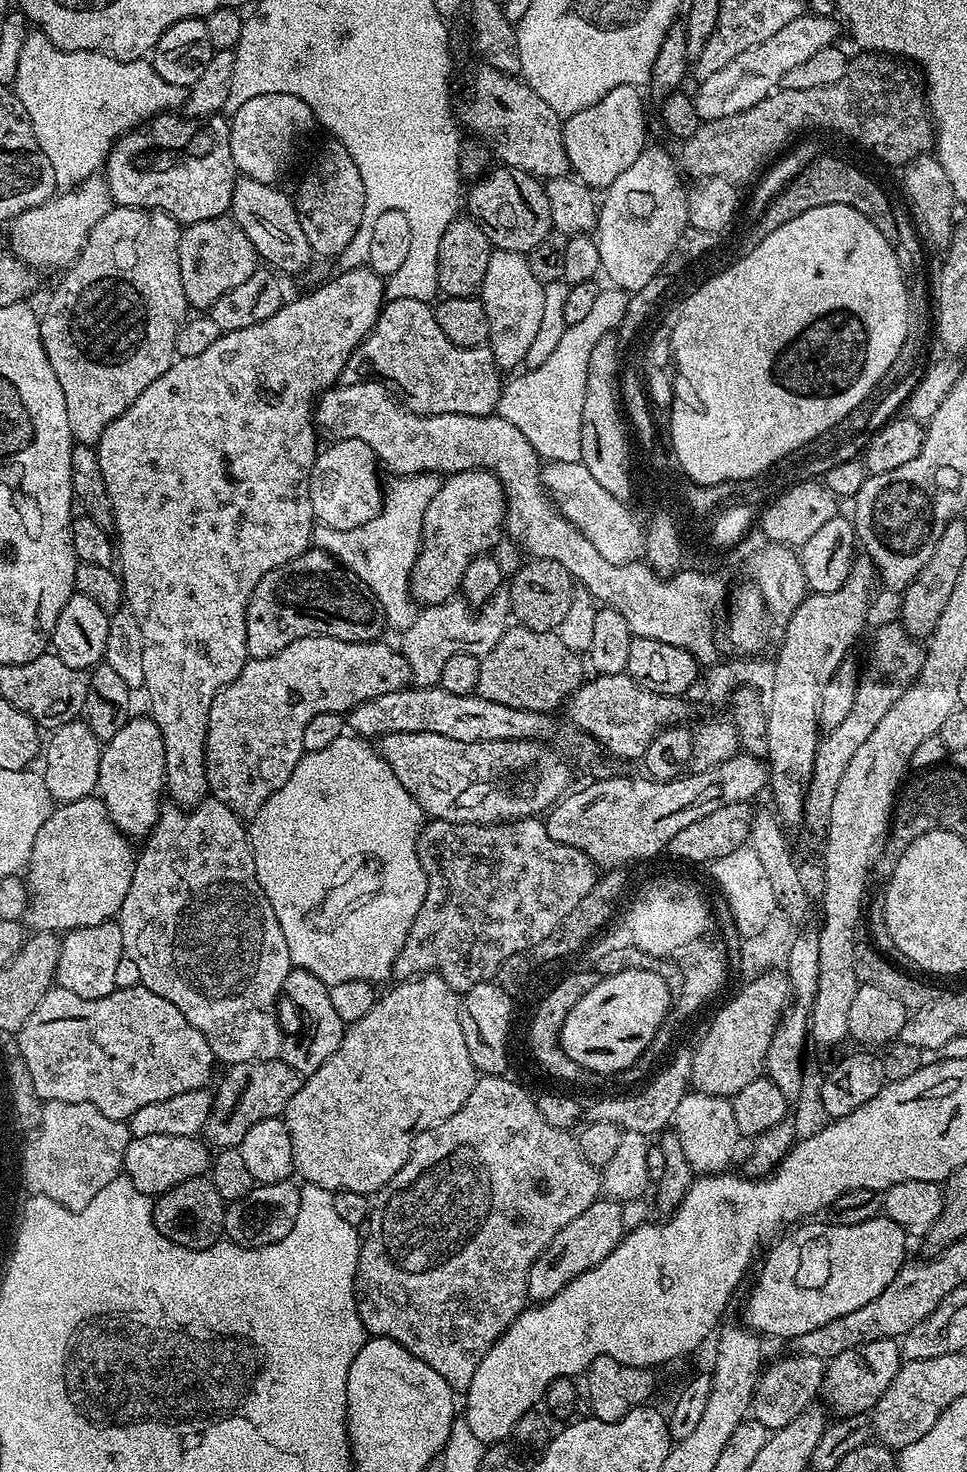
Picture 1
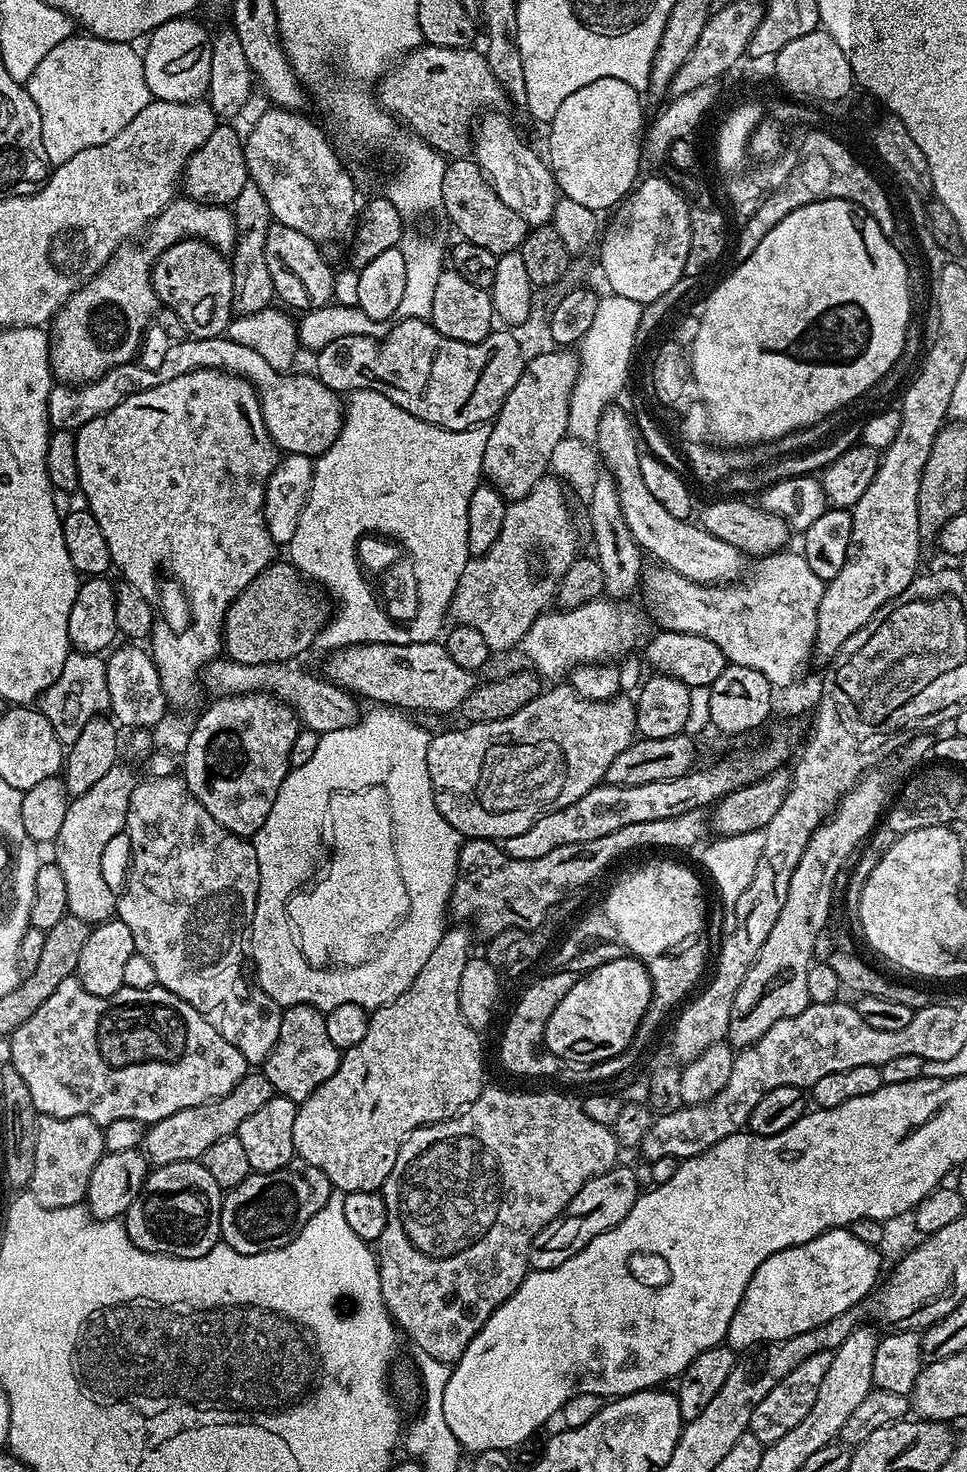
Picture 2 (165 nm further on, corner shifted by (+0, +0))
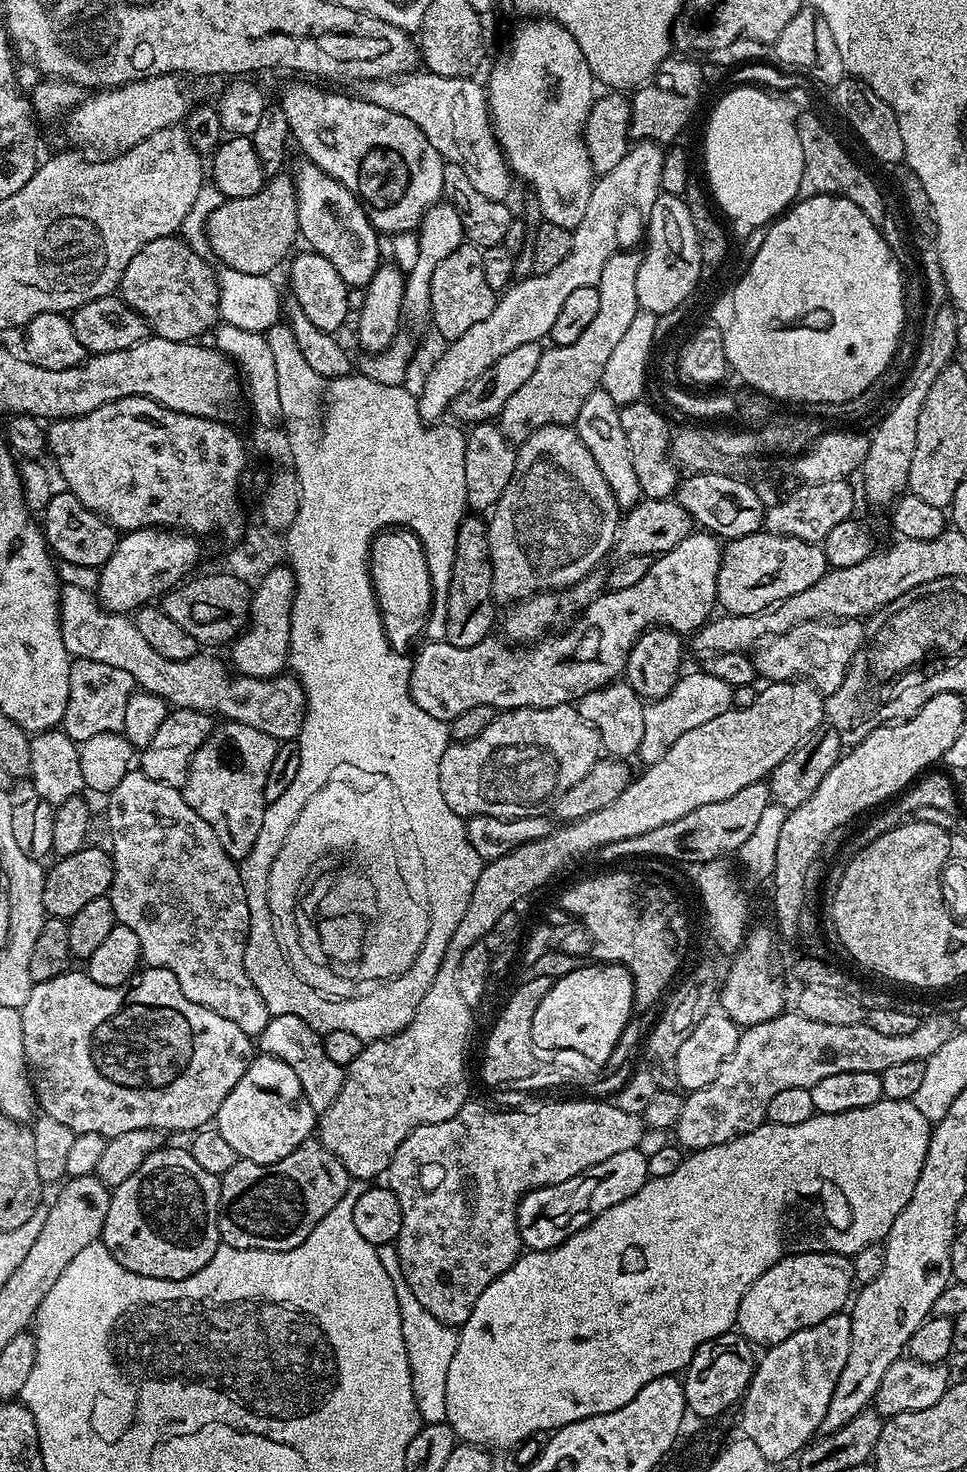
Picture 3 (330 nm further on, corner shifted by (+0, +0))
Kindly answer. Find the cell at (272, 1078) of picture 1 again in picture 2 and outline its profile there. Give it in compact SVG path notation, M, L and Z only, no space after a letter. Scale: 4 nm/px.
M249 1070L234 1086L234 1090L230 1090L230 1094L202 1106L190 1106L190 1110L178 1110L178 1114L170 1114L170 1118L162 1118L156 1124L147 1125L142 1151L152 1166L199 1160L202 1154L206 1154L206 1150L210 1150L210 1146L214 1146L214 1142L227 1136L235 1136L242 1122L246 1122L250 1114L255 1114L259 1108L266 1106L272 1095L274 1089L263 1071Z

